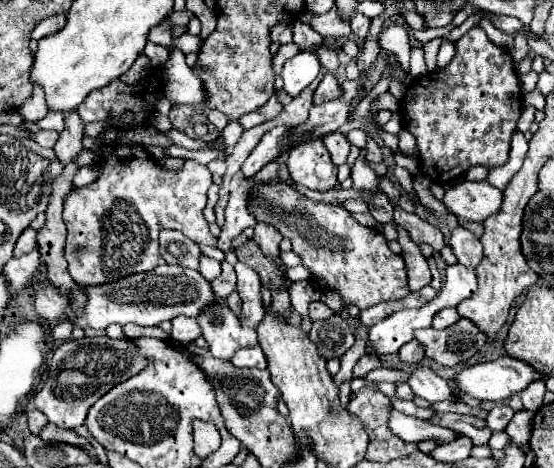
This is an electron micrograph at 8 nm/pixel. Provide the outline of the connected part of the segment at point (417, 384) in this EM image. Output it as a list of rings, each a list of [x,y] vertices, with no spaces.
[[[416,368],[410,376],[410,386],[414,390],[416,396],[428,400],[428,402],[442,402],[452,398],[452,390],[446,384],[444,378],[440,378],[436,372],[432,372],[430,368]]]

